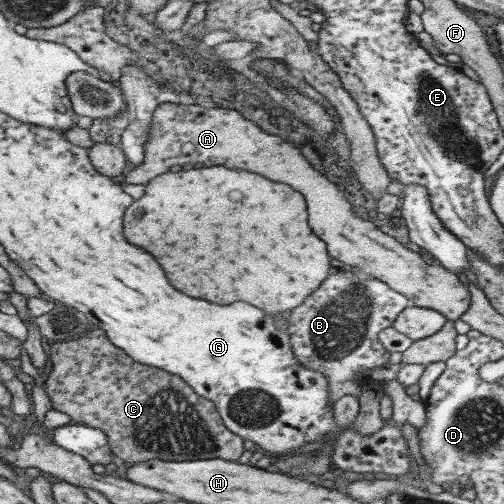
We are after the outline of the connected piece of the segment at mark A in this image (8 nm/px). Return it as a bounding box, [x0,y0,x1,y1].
[125,102,470,322]

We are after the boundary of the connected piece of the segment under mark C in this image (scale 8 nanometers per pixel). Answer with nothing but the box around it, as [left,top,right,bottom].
[44,328,244,464]

